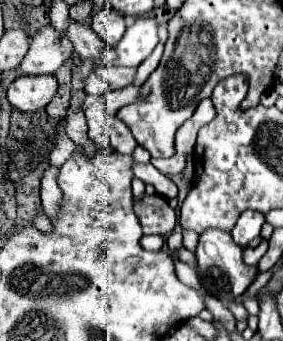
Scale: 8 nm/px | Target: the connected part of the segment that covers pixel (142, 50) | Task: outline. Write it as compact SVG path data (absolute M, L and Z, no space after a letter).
M139 17L131 27L127 27L123 39L113 47L117 55L113 63L125 67L139 67L139 63L151 55L157 43L159 39L155 19Z

